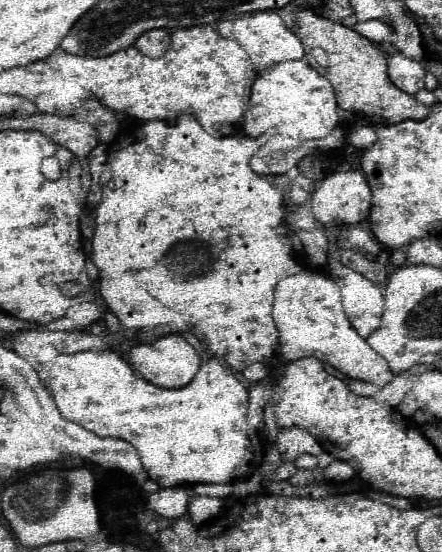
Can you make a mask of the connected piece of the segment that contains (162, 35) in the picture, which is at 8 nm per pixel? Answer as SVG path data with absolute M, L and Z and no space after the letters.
M155 27L151 31L145 31L143 35L139 35L135 47L139 51L143 51L145 55L151 57L159 57L171 43L171 31L163 29L163 27Z

